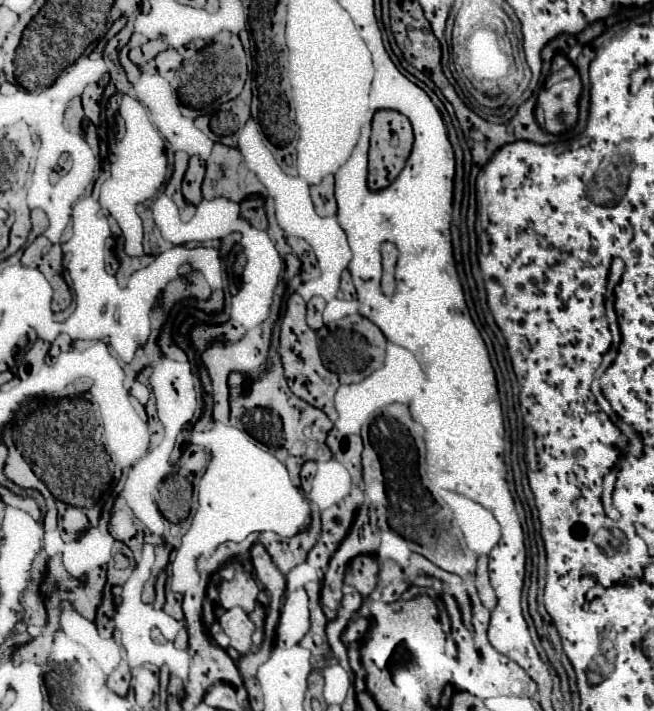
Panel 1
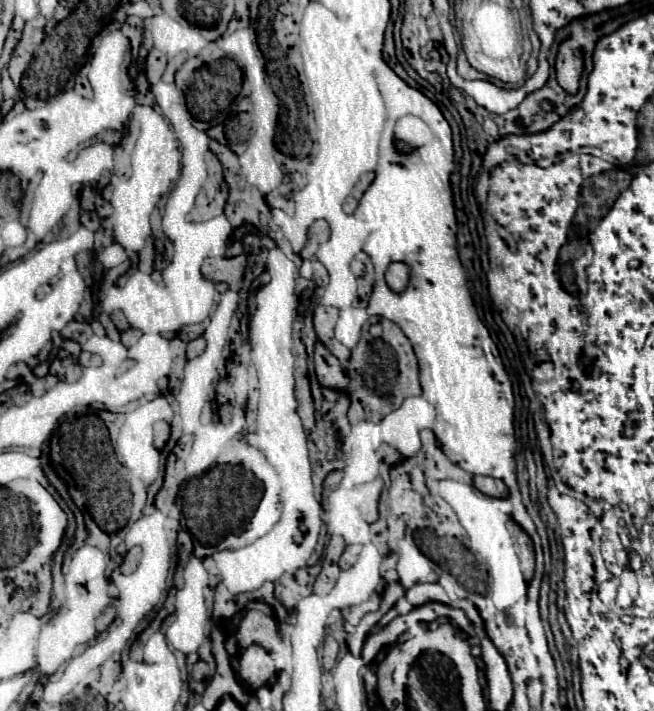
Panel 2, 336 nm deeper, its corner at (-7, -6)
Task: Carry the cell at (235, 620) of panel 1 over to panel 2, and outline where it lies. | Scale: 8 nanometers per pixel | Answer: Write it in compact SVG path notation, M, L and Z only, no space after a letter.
M252 645L244 649L238 663L240 663L240 677L252 691L268 685L268 681L276 673L272 655L264 651L260 645Z

